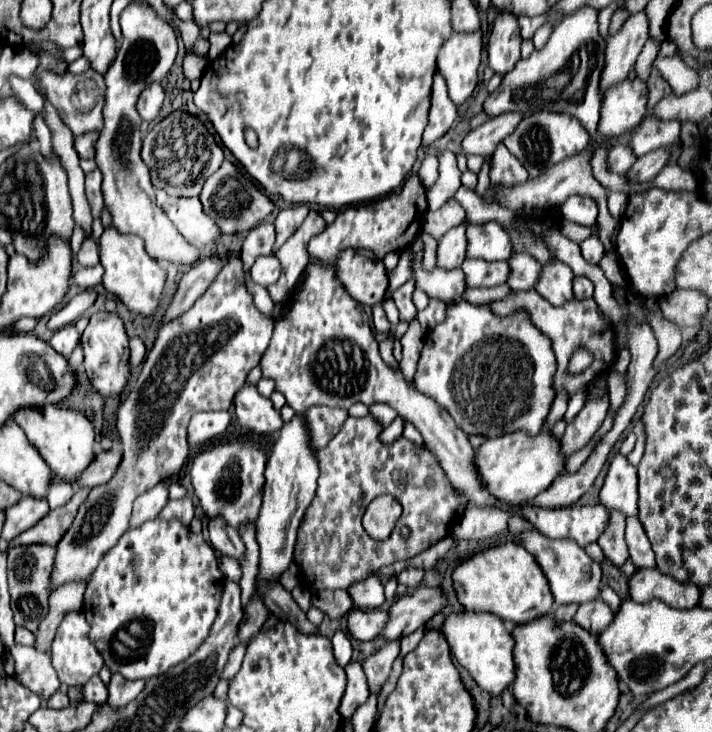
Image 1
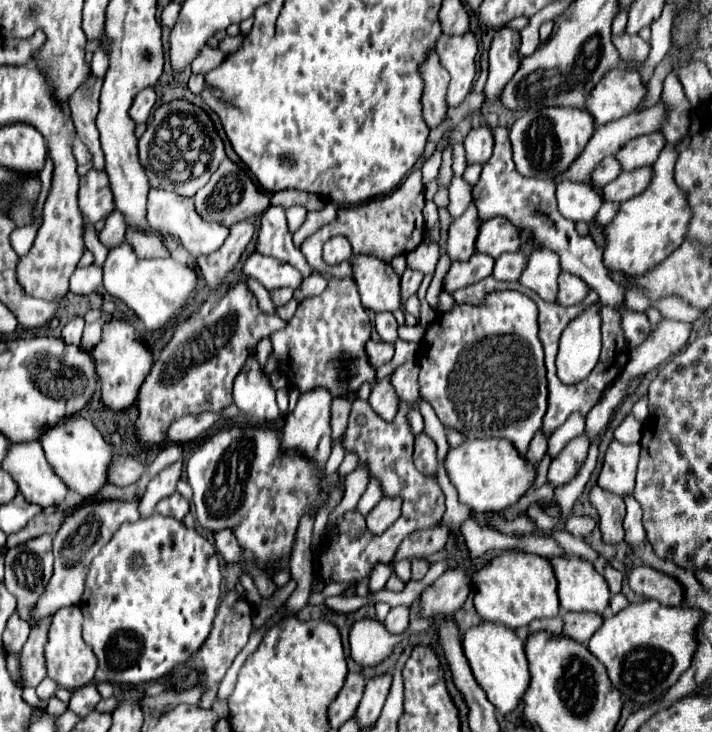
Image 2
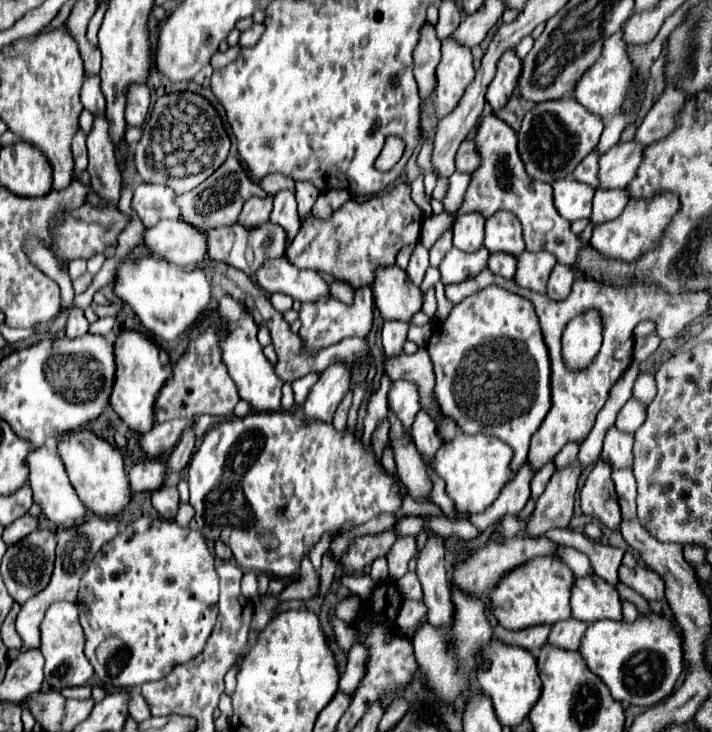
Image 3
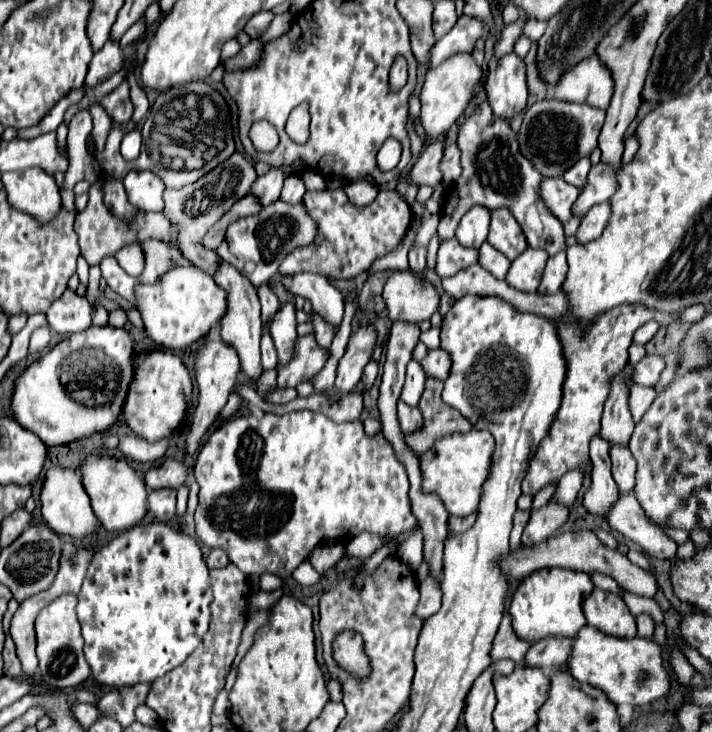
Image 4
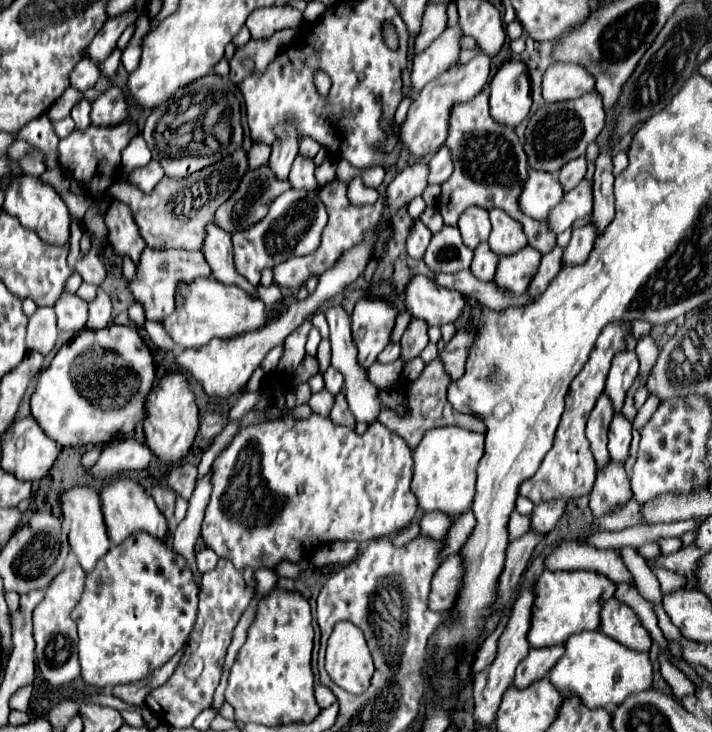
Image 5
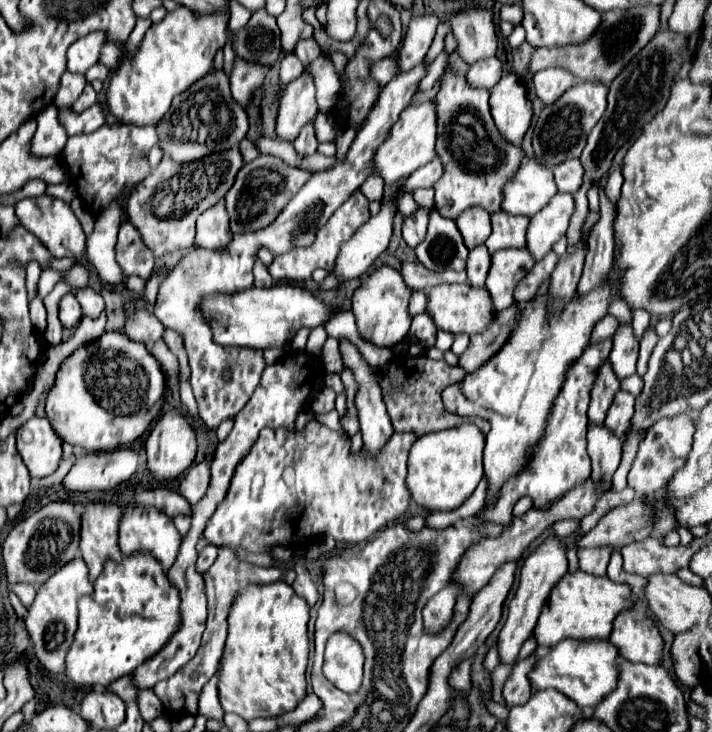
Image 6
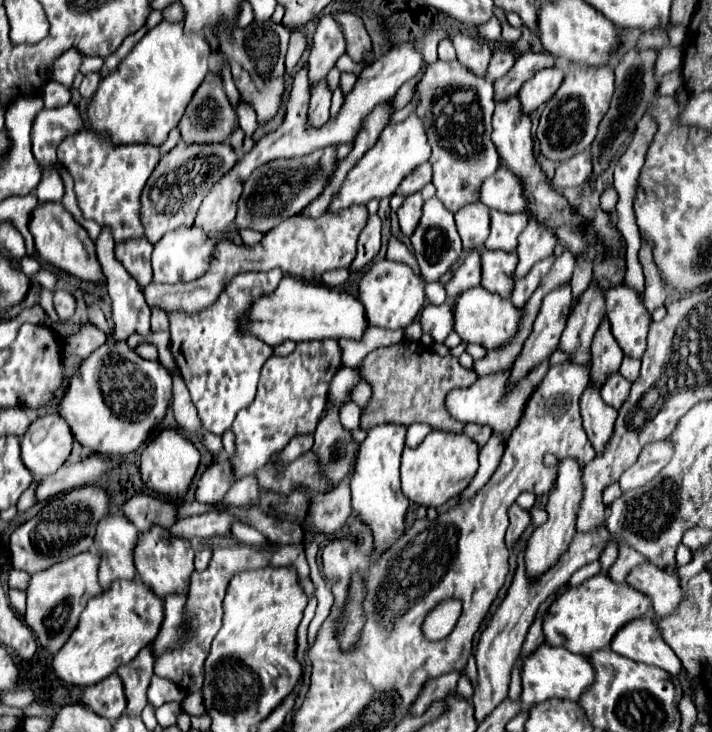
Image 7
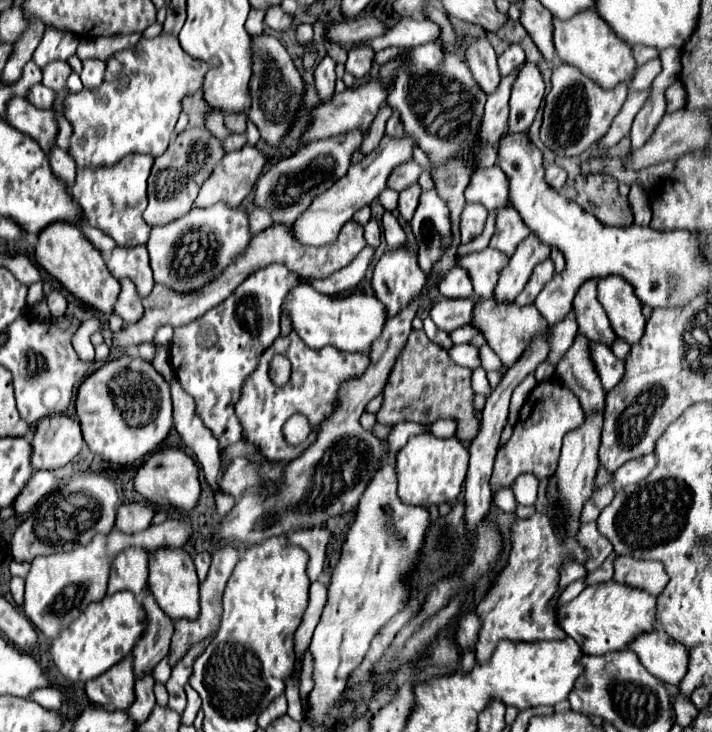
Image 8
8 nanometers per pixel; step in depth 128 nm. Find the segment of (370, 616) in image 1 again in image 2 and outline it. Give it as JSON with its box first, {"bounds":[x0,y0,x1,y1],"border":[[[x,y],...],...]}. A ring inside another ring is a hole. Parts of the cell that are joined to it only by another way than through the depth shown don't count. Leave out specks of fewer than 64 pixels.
{"bounds":[384,606,410,634],"border":[[[396,606],[396,608],[390,608],[386,620],[384,620],[384,626],[392,632],[392,634],[402,634],[406,628],[408,628],[408,616],[410,616],[410,610],[406,606]]]}

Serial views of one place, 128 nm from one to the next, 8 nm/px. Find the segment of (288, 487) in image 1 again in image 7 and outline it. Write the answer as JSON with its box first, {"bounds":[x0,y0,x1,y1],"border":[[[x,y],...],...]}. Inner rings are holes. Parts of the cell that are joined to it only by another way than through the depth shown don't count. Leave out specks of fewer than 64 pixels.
{"bounds":[358,260,424,330],"border":[[[380,260],[360,280],[358,300],[366,308],[368,324],[386,330],[404,330],[414,322],[418,310],[424,306],[424,280],[416,276],[406,264]]]}

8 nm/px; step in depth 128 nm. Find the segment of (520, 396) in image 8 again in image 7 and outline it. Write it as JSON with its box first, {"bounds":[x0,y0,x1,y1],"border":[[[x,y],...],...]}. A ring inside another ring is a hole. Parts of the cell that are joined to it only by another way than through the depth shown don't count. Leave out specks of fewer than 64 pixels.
{"bounds":[458,434,504,500],"border":[[[492,434],[488,444],[480,450],[480,468],[478,468],[474,480],[470,482],[470,486],[462,492],[462,496],[458,500],[472,500],[472,496],[476,496],[478,488],[482,488],[482,484],[488,482],[492,478],[492,472],[498,468],[502,452],[504,452],[504,448],[500,446],[500,440]]]}

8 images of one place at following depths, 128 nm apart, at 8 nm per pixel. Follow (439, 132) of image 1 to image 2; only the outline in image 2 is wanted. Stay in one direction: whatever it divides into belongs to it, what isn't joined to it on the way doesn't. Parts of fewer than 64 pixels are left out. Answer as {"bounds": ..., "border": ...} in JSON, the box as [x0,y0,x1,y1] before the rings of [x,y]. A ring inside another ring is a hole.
{"bounds":[420,52,450,128],"border":[[[436,52],[428,54],[428,60],[420,68],[424,76],[424,96],[422,96],[422,106],[424,106],[424,120],[428,128],[438,128],[446,120],[448,104],[446,104],[446,92],[448,92],[448,82],[450,76],[448,72],[440,66]]]}

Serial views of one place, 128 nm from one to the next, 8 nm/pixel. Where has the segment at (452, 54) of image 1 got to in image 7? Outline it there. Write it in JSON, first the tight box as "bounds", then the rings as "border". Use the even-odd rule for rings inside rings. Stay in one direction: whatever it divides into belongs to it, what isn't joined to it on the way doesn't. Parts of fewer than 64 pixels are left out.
{"bounds":[330,52,514,210],"border":[[[494,52],[492,60],[488,64],[488,76],[486,78],[490,82],[500,80],[512,66],[514,66],[514,56],[510,52]],[[416,114],[408,116],[404,122],[388,124],[384,132],[380,134],[378,142],[358,160],[358,164],[348,172],[338,196],[332,200],[330,210],[340,210],[350,204],[366,204],[372,198],[384,198],[392,196],[412,170],[416,170],[420,164],[428,162],[432,154],[432,148],[428,144],[428,136],[424,132],[424,124],[420,124],[420,118]]]}

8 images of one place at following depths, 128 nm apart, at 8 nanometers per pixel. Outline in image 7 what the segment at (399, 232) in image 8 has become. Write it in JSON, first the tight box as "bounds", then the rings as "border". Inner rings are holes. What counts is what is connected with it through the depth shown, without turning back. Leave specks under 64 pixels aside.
{"bounds":[386,238,422,276],"border":[[[390,238],[386,258],[388,258],[388,260],[394,260],[394,262],[406,262],[406,264],[408,264],[408,266],[418,274],[418,276],[422,276],[422,274],[420,274],[420,266],[416,264],[416,258],[406,250],[406,246],[404,246],[400,240]]]}

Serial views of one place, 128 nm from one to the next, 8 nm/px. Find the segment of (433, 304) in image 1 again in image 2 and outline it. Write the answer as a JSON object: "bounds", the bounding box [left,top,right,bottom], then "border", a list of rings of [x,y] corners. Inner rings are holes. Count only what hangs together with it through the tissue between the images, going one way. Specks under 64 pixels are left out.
{"bounds":[436,290,456,316],"border":[[[442,290],[440,296],[438,296],[438,304],[436,304],[436,316],[442,316],[442,314],[450,312],[454,304],[456,304],[456,302],[452,300],[452,294],[448,294],[448,292]]]}

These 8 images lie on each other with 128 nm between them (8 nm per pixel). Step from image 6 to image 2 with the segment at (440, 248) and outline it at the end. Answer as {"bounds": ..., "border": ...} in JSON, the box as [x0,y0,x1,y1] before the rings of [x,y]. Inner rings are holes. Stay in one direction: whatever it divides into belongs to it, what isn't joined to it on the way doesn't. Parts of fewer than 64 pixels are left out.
{"bounds":[444,254,496,292],"border":[[[472,254],[468,262],[452,262],[452,266],[444,278],[444,288],[448,292],[454,292],[468,284],[476,284],[476,282],[492,276],[494,262],[496,260],[488,254]]]}

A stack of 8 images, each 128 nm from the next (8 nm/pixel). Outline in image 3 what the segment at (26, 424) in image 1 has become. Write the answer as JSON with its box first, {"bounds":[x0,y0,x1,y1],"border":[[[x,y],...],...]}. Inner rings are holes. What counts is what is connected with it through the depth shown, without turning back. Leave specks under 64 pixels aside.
{"bounds":[58,428,130,516],"border":[[[80,428],[78,432],[64,434],[64,438],[58,442],[58,456],[62,458],[68,478],[82,504],[96,516],[116,516],[130,502],[130,486],[120,450],[104,438],[98,438],[92,430]]]}

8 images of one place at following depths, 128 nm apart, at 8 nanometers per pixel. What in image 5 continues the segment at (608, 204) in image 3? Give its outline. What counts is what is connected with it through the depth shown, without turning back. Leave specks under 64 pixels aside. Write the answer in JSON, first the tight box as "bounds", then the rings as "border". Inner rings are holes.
{"bounds":[564,222,596,264],"border":[[[588,222],[582,228],[572,230],[572,240],[564,252],[564,264],[582,264],[588,258],[596,240],[596,224]]]}

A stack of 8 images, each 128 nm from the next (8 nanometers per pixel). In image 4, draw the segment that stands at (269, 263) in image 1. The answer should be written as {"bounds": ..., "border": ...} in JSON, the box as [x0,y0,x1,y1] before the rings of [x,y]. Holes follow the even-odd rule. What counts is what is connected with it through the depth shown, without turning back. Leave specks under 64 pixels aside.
{"bounds":[280,274,344,326],"border":[[[300,274],[300,276],[280,276],[280,284],[294,296],[302,296],[312,304],[312,308],[326,318],[330,324],[340,326],[344,314],[342,292],[336,290],[328,278]]]}

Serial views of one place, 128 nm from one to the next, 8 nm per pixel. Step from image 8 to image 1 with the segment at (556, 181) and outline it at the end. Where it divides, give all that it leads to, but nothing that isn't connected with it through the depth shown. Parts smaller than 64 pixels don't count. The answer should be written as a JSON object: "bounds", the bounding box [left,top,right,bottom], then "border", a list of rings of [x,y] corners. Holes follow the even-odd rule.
{"bounds":[608,142,636,174],"border":[[[626,142],[614,144],[610,154],[608,154],[608,164],[610,170],[618,172],[618,174],[626,174],[628,168],[632,168],[632,164],[636,162],[636,154],[632,152],[632,148],[628,148]]]}

